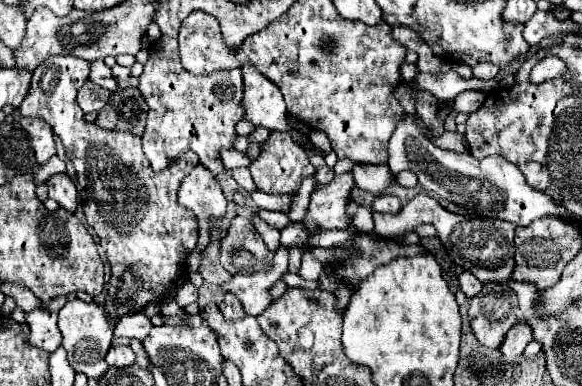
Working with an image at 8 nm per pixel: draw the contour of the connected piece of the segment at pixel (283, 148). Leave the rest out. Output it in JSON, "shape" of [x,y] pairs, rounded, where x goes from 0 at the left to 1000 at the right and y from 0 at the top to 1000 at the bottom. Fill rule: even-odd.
{"shape":[[[467,345],[464,360],[454,370],[454,391],[443,412],[433,417],[430,427],[430,448],[433,464],[440,474],[440,484],[454,500],[505,500],[512,495],[515,474],[522,459],[533,459],[543,448],[543,474],[546,479],[564,479],[574,464],[574,443],[567,433],[560,433],[557,407],[540,396],[540,386],[533,376],[522,376],[522,386],[498,355],[498,345]],[[529,396],[529,402],[526,402]],[[533,412],[533,417],[529,417]],[[540,422],[540,433],[536,433]]]}

